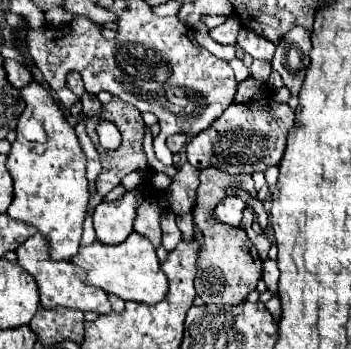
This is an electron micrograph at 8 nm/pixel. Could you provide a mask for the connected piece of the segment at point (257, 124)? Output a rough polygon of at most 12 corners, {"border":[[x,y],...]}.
{"border":[[271,97],[229,107],[187,143],[197,169],[279,165],[293,109]]}

